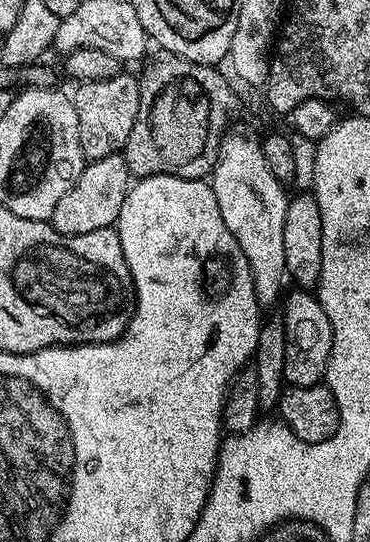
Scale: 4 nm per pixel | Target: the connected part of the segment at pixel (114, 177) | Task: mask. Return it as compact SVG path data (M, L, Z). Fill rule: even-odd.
M122 153L110 154L96 162L87 162L81 176L53 208L53 225L62 234L97 232L97 228L114 227L119 220L121 204L129 189L129 171Z

